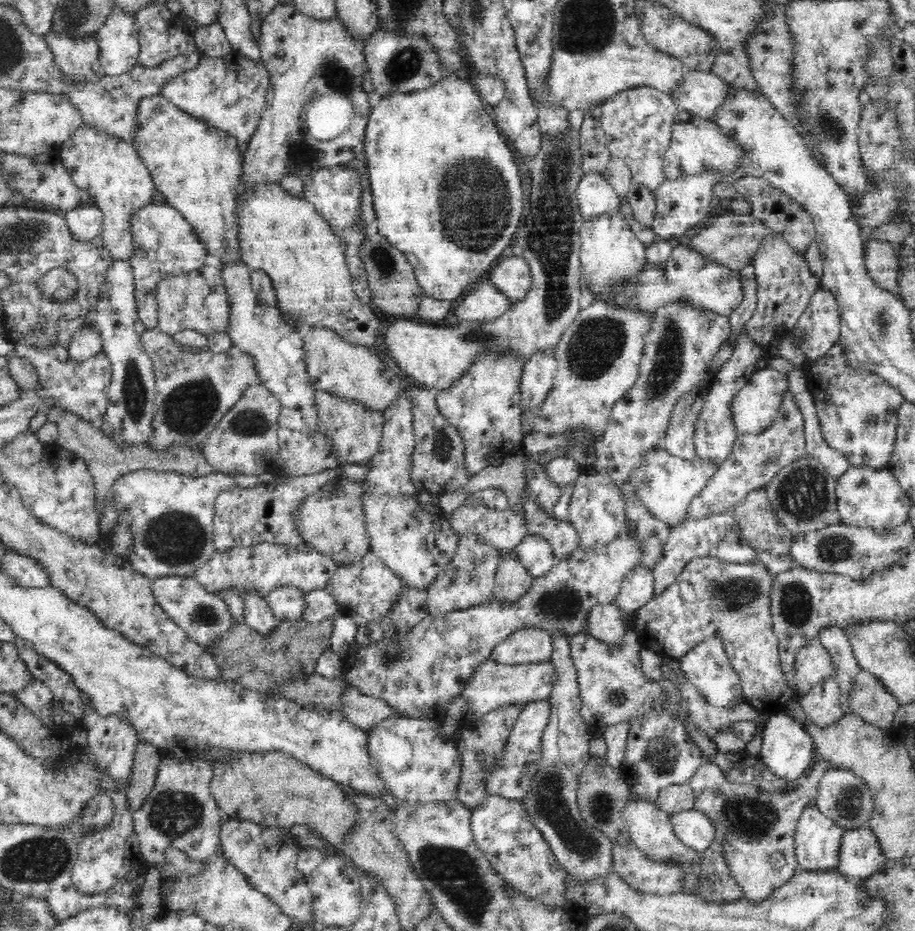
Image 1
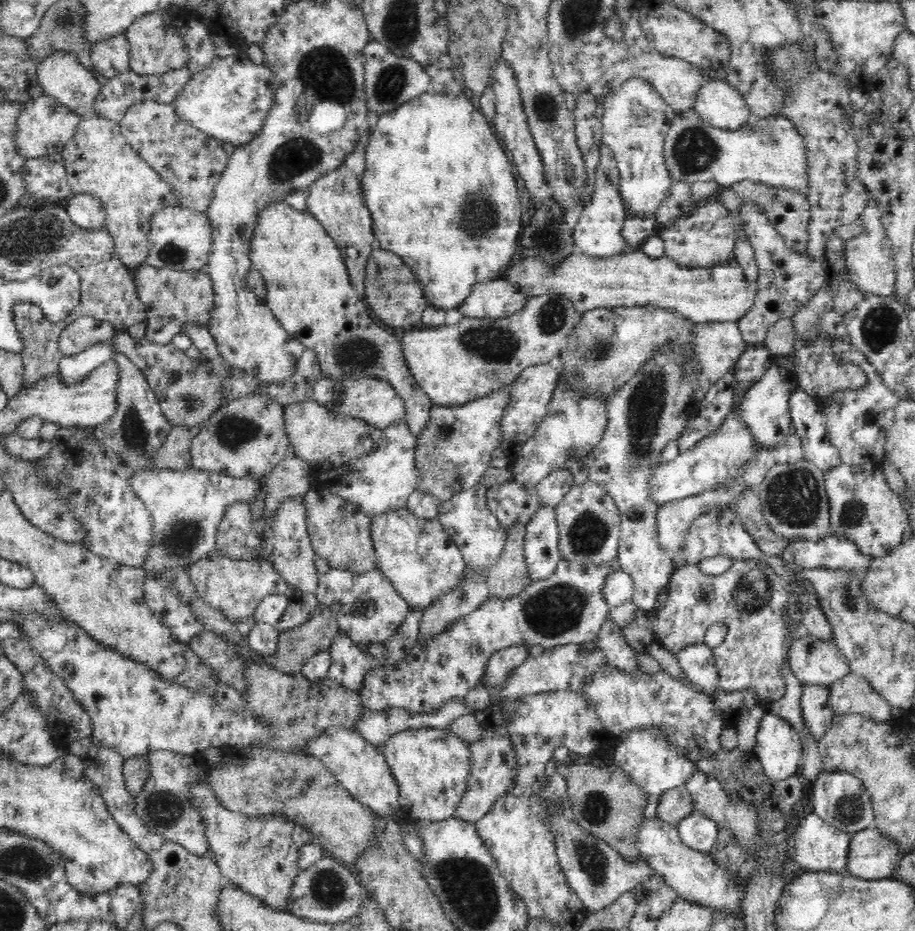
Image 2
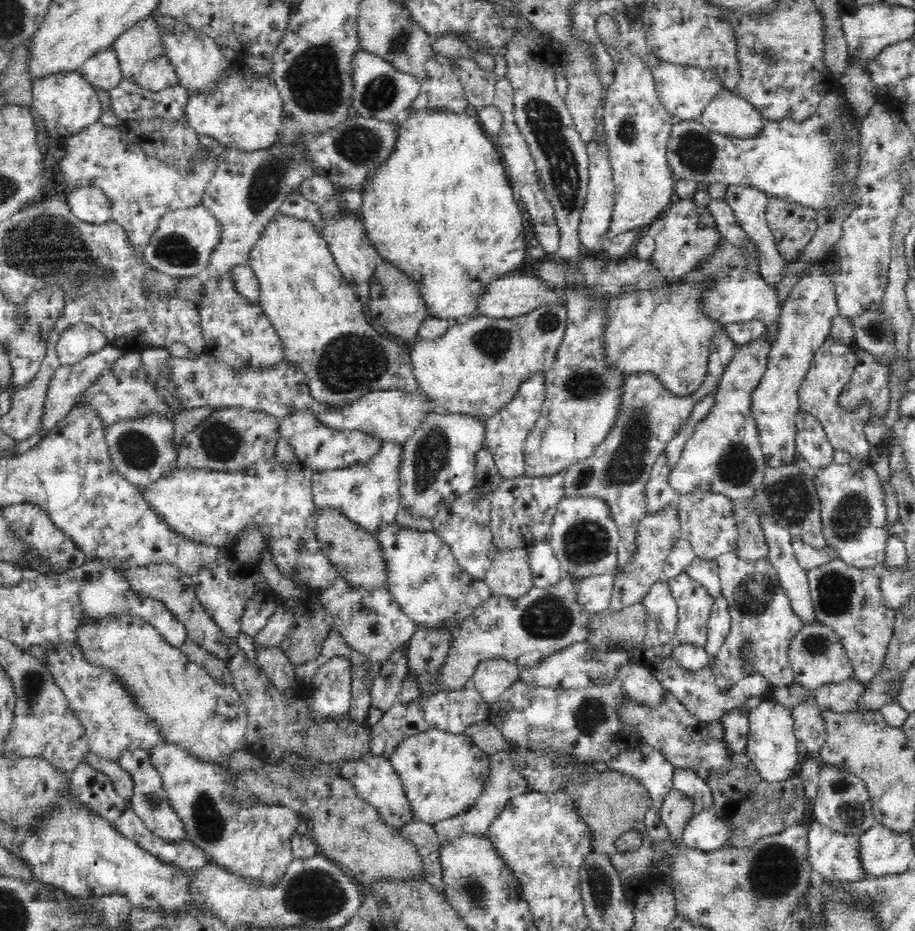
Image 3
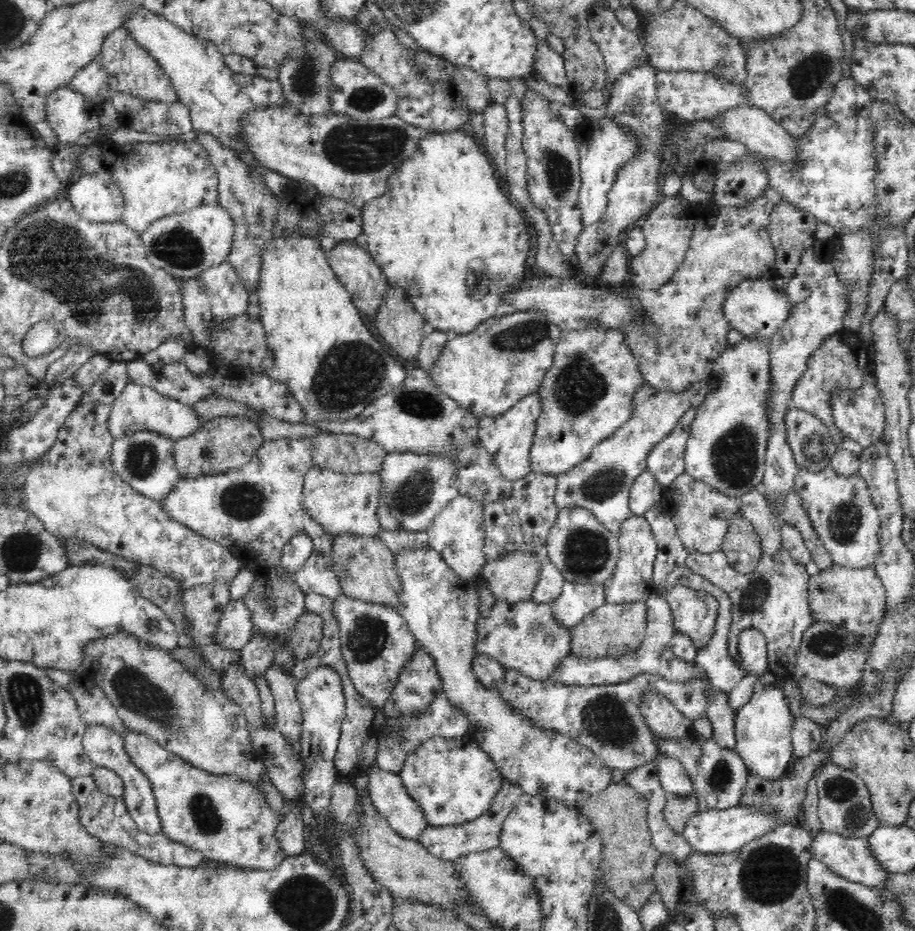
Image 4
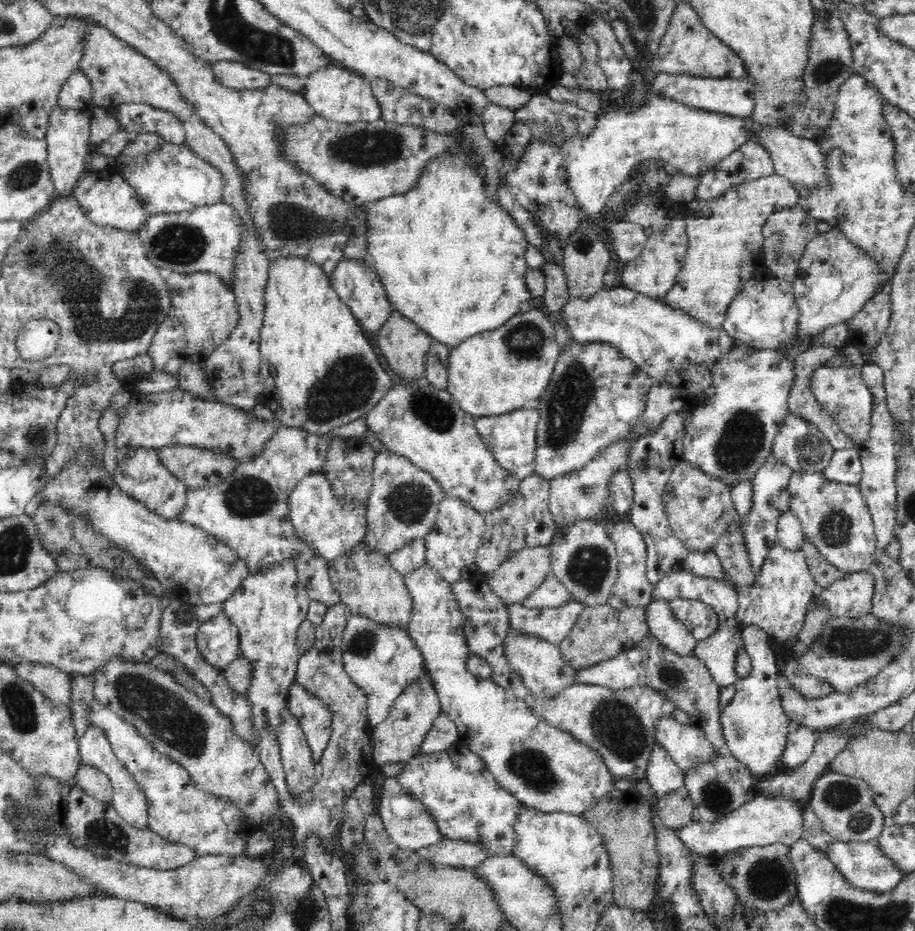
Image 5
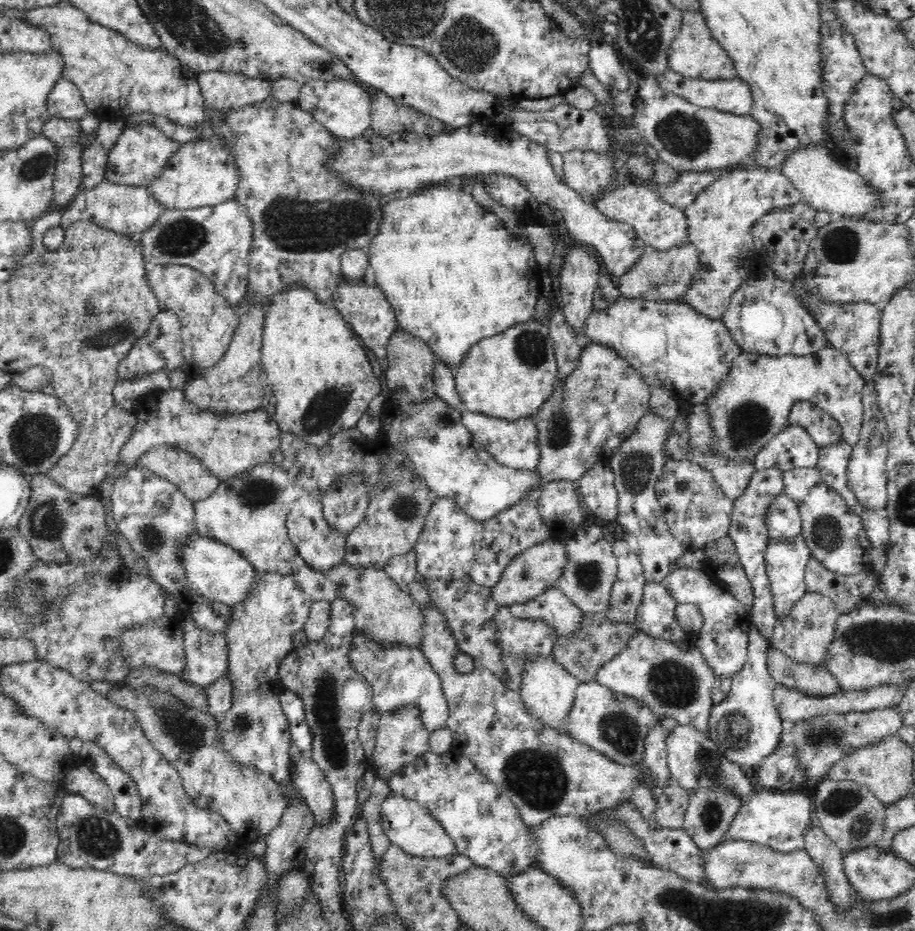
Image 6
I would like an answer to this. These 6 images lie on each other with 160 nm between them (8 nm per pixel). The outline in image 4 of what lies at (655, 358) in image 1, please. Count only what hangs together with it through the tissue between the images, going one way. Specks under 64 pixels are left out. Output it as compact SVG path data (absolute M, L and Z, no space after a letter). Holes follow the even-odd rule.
M711 377L695 383L682 393L660 391L651 384L642 383L631 398L630 418L606 440L600 441L592 450L592 454L584 462L575 466L570 472L557 475L555 503L559 509L568 507L585 508L596 517L601 524L618 535L624 522L633 516L630 509L630 490L639 474L648 469L648 457L654 446L670 436L674 427L690 408L699 407L712 386Z

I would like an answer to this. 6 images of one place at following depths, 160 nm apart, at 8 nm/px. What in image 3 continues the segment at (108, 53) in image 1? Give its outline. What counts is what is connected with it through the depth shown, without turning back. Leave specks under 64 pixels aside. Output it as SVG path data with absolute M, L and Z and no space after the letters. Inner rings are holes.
M115 46L100 50L94 56L86 59L80 72L82 76L96 88L108 90L114 88L122 78L122 67Z

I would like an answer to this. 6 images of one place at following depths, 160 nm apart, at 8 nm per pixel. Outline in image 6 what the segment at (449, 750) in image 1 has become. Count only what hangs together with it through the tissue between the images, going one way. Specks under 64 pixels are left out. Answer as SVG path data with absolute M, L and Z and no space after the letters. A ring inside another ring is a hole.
M451 751L442 755L426 752L415 763L404 766L389 778L391 793L414 800L418 805L424 807L444 827L446 834L455 844L457 852L468 856L476 866L490 868L504 877L529 870L534 866L534 859L531 858L529 848L531 832L523 821L520 809L514 805L510 797L500 794L490 802L486 810L482 810L480 802L476 800L476 790L484 782L488 782L486 773L480 771L470 758L465 755L454 756Z

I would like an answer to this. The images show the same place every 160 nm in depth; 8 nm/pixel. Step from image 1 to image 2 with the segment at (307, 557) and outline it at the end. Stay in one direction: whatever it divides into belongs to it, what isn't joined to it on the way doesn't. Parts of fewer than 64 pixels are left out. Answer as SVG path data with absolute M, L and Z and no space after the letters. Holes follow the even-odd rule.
M217 549L189 566L195 593L206 603L220 609L232 622L250 621L258 604L269 594L291 597L297 587L290 585L268 558L233 559Z

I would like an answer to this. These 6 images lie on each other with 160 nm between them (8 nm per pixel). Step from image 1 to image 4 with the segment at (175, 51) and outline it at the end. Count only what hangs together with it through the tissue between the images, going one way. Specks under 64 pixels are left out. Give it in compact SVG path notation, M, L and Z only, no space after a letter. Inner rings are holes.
M120 27L111 32L106 38L106 42L102 44L101 53L97 58L104 63L105 68L109 71L112 95L124 90L130 94L154 99L158 102L178 101L177 92L170 77L165 74L156 58L138 44L128 27Z

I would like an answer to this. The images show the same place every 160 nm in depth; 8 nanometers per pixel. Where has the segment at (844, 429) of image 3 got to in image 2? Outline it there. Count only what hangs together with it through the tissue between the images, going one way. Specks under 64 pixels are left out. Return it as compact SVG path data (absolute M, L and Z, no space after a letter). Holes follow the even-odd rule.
M820 336L812 346L800 346L793 356L797 383L802 390L812 395L814 400L817 400L818 397L825 397L832 392L862 387L867 377L859 366L837 360L831 346L832 340L830 338Z

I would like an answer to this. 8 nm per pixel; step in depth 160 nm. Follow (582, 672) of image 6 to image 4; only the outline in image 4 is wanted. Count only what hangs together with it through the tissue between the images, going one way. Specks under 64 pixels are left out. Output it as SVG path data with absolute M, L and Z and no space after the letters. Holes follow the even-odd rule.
M644 602L608 604L585 616L573 628L571 652L582 657L619 657L634 652L647 631L647 606Z

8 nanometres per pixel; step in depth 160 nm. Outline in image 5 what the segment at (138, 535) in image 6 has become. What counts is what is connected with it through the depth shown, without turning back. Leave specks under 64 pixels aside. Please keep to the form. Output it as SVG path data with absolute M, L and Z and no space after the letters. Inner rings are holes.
M135 447L118 459L114 481L132 497L146 503L150 509L167 519L179 519L185 505L187 486L164 463L159 448Z

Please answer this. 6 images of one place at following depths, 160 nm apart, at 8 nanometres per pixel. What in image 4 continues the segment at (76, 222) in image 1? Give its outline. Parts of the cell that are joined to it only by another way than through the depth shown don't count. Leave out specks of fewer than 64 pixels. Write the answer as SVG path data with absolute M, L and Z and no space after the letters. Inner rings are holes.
M109 173L80 177L70 185L68 200L84 220L94 223L118 221L123 207L119 186Z

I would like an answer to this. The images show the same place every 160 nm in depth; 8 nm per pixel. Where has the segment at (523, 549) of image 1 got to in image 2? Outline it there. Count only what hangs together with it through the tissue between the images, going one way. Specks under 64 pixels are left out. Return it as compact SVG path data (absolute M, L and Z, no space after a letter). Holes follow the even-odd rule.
M542 503L527 523L525 559L532 581L554 574L561 559L559 525L556 507Z

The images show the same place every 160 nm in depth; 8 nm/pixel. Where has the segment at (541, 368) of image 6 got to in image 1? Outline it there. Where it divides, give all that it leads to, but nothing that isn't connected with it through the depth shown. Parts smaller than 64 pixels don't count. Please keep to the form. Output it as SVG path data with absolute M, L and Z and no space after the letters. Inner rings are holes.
M573 110L567 114L567 127L555 135L542 135L538 152L530 160L532 178L531 196L532 208L526 224L519 228L516 236L517 245L522 247L524 254L521 258L530 266L531 288L519 302L511 304L503 316L488 323L478 324L478 330L472 332L468 322L460 322L456 326L436 327L418 324L404 318L395 318L390 326L383 331L383 346L389 354L389 361L399 371L411 379L416 386L432 392L440 392L452 386L461 374L470 366L473 358L482 349L498 350L518 354L524 363L530 360L537 350L554 350L564 331L570 327L580 308L580 293L583 287L581 265L581 236L580 232L585 222L578 202L578 186L585 172L582 168L581 128L585 121L583 110Z

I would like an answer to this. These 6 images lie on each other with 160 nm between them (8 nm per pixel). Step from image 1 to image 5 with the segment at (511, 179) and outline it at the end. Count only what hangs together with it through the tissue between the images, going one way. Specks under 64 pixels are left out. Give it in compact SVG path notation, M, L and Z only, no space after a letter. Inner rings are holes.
M452 149L432 157L422 169L418 180L414 186L405 193L397 194L394 197L381 198L374 201L370 208L365 209L366 225L365 233L367 235L367 252L372 255L376 263L375 272L381 279L385 292L394 309L398 310L402 315L410 318L417 326L422 327L433 340L448 344L454 348L463 340L481 333L486 329L494 329L502 326L504 322L508 322L520 312L520 306L525 303L531 303L532 295L526 285L526 270L528 264L525 260L525 254L528 250L528 239L525 230L518 226L518 223L512 218L508 211L502 208L498 201L490 198L488 190L486 190L486 181L484 176L480 176L480 168L474 164L468 154L461 154L461 150Z

